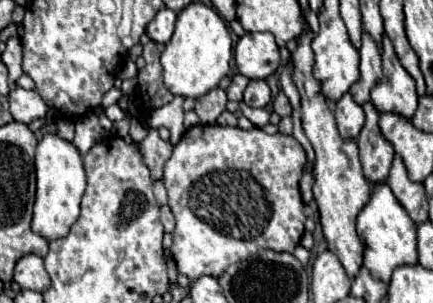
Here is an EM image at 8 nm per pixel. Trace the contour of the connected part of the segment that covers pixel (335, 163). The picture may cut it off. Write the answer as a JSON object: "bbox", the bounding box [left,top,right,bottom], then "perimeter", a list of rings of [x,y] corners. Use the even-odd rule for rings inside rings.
{"bbox":[292,27,372,279],"perimeter":[[[304,27],[298,47],[292,53],[294,83],[302,97],[302,127],[316,153],[316,163],[314,163],[316,183],[312,191],[314,191],[314,201],[320,211],[320,225],[328,241],[328,249],[340,259],[346,275],[354,279],[354,275],[358,275],[358,267],[362,267],[362,251],[364,251],[362,241],[358,239],[358,233],[356,233],[354,219],[358,217],[358,211],[366,207],[366,199],[370,199],[372,185],[366,181],[362,173],[356,141],[340,139],[336,123],[334,123],[334,115],[330,113],[326,99],[320,95],[320,85],[312,77],[312,49],[310,49],[312,37],[314,33],[308,31],[308,27]]]}

